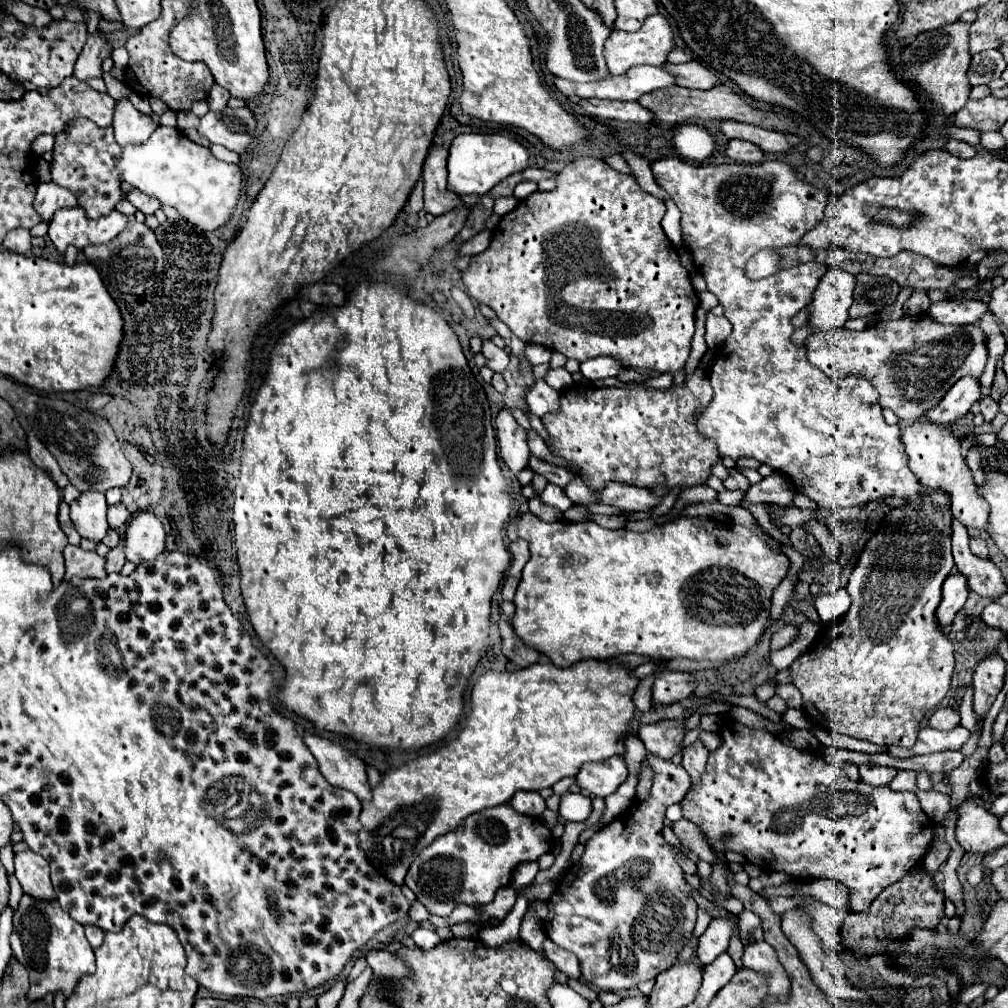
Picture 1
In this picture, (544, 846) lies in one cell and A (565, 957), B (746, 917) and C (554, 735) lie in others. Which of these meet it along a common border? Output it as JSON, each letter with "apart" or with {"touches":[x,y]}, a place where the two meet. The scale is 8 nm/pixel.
{"A":"apart","B":"apart","C":{"touches":[448,832]}}

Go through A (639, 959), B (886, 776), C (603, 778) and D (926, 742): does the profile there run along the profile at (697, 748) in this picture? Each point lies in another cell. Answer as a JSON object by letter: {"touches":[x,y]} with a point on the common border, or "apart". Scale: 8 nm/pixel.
{"A":{"touches":[687,772]},"B":"apart","C":"apart","D":"apart"}

